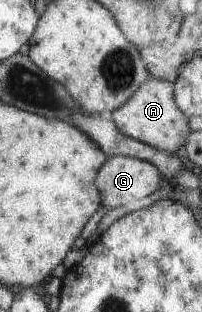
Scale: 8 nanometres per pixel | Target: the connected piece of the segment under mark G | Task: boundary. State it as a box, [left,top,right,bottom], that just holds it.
[96,155,162,211]

